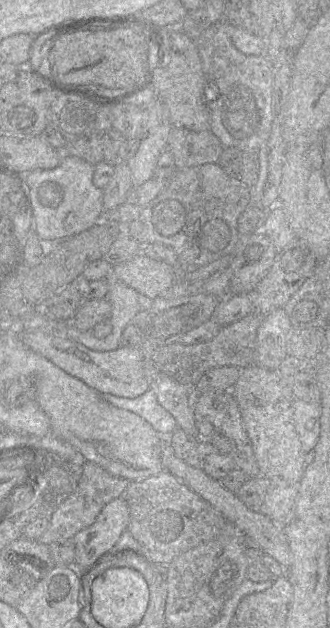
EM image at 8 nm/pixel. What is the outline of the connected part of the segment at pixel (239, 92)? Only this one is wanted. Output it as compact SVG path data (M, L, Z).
M215 24L202 33L196 44L205 76L202 99L209 112L208 130L220 140L224 148L236 147L259 152L263 145L267 145L272 130L274 74L271 61L265 56L249 56L240 52L220 24Z

